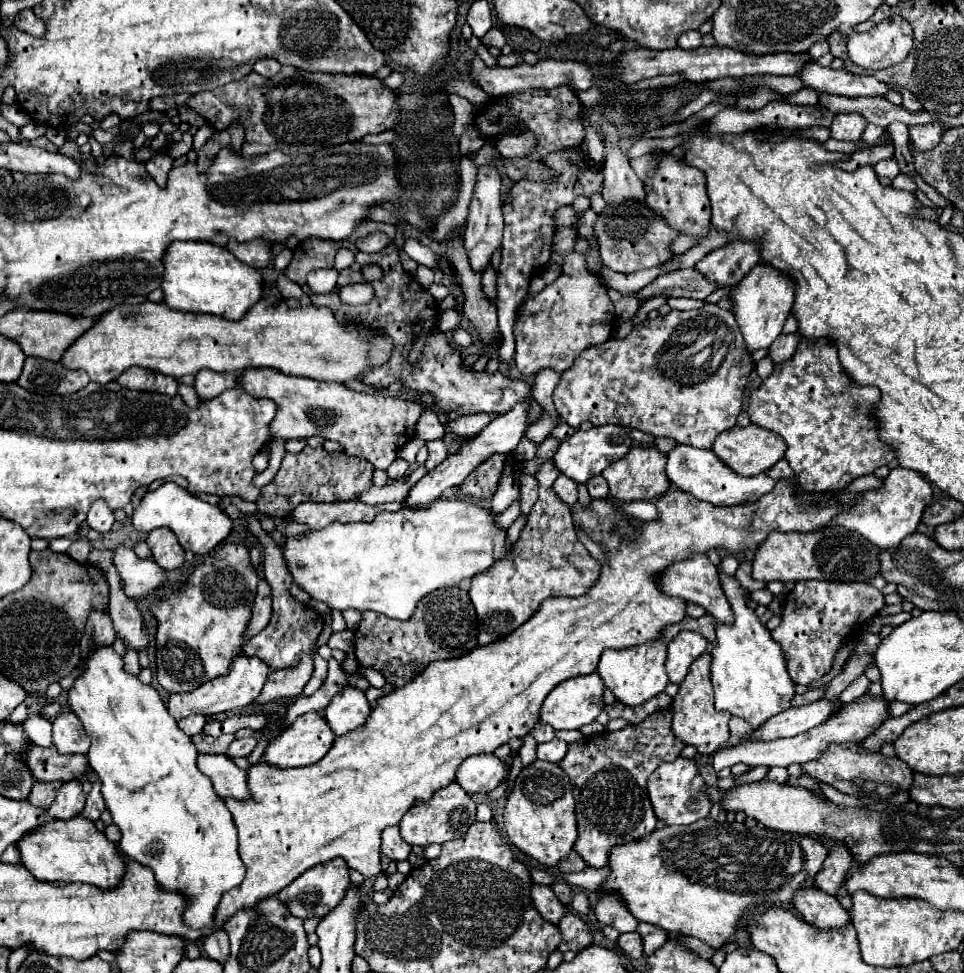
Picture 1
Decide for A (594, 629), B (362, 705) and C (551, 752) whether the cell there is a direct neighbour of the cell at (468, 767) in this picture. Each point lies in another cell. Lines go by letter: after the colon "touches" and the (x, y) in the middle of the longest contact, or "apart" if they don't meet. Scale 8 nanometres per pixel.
A: touches (466, 758)
B: apart
C: apart

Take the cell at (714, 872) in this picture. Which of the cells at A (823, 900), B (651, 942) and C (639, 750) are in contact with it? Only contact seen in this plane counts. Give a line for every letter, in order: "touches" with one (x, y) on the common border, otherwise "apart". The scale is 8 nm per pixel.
A: touches (794, 894)
B: touches (656, 926)
C: touches (628, 842)

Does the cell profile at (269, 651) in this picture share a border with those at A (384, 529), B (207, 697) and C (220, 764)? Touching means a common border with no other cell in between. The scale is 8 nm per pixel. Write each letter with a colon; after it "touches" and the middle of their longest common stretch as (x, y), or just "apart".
A: touches (285, 565)
B: touches (259, 658)
C: apart

